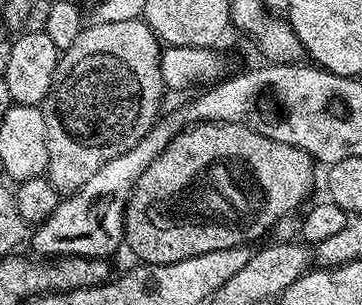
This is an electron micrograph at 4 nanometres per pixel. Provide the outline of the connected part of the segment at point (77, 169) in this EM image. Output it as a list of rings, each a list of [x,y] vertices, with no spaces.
[[[141,17],[122,21],[114,21],[108,18],[104,22],[92,26],[91,24],[87,25],[80,30],[78,37],[76,37],[70,48],[102,48],[102,52],[100,54],[98,52],[96,54],[84,54],[84,56],[78,54],[76,70],[72,74],[56,74],[53,78],[52,88],[42,103],[44,117],[46,118],[46,150],[48,151],[48,171],[46,175],[50,183],[61,194],[74,193],[74,186],[79,186],[80,188],[86,186],[86,182],[90,182],[90,178],[94,178],[94,174],[98,174],[98,170],[102,170],[102,166],[106,166],[106,162],[126,154],[126,150],[130,150],[130,146],[134,146],[139,142],[153,128],[153,125],[156,124],[158,117],[161,115],[160,99],[166,95],[162,70],[160,69],[162,44],[153,33],[152,28]]]

